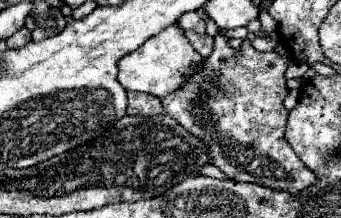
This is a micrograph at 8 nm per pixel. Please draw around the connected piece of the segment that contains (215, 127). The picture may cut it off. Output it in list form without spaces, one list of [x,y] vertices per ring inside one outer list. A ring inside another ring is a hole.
[[[218,34],[214,38],[214,52],[210,54],[208,64],[206,64],[208,68],[204,68],[204,72],[208,72],[208,74],[220,72],[220,88],[224,90],[224,96],[222,98],[196,98],[198,90],[196,88],[192,90],[190,86],[186,86],[186,88],[180,88],[180,90],[176,90],[176,92],[172,92],[172,94],[162,98],[164,114],[170,112],[170,116],[176,122],[184,124],[184,128],[188,132],[192,132],[194,136],[202,138],[204,144],[210,146],[210,154],[212,154],[214,166],[218,166],[232,180],[252,182],[252,184],[260,184],[260,186],[266,186],[266,188],[284,190],[284,192],[292,192],[292,194],[298,194],[298,192],[310,188],[316,182],[314,172],[308,170],[302,160],[298,160],[298,156],[294,154],[292,146],[288,146],[288,142],[284,138],[288,112],[282,106],[282,102],[284,102],[284,98],[288,94],[284,72],[288,68],[289,59],[276,54],[275,51],[258,52],[252,46],[250,40],[242,42],[242,54],[238,58],[235,56],[236,54],[230,48],[228,40]]]

